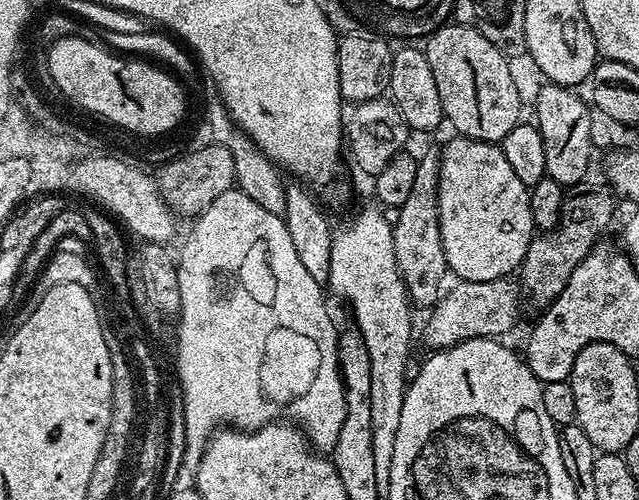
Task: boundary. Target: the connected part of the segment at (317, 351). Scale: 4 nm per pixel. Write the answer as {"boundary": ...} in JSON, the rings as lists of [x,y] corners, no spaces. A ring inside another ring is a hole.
{"boundary":[[[232,189],[221,193],[221,197],[217,197],[217,201],[213,201],[213,205],[205,208],[192,223],[195,224],[192,225],[191,232],[188,233],[187,240],[183,243],[183,248],[180,249],[179,253],[177,251],[178,267],[176,269],[177,281],[181,289],[177,338],[177,348],[179,347],[177,378],[184,393],[185,433],[187,434],[184,468],[191,473],[199,468],[199,463],[203,460],[203,454],[207,448],[208,439],[224,425],[230,425],[235,429],[254,429],[264,427],[266,423],[282,420],[287,415],[292,415],[292,417],[287,417],[301,425],[302,430],[309,436],[309,443],[312,448],[323,453],[334,452],[337,433],[345,421],[345,413],[347,412],[347,402],[343,396],[343,386],[339,376],[337,323],[331,320],[331,315],[327,312],[327,303],[323,300],[324,288],[317,281],[313,281],[313,277],[309,277],[309,269],[305,269],[301,265],[300,258],[297,257],[296,247],[293,246],[289,229],[286,228],[284,223],[284,216],[269,213],[269,209],[261,209],[261,205],[257,205],[257,201],[250,199],[245,192]],[[279,343],[284,343],[288,347],[288,351],[275,352]]]}

